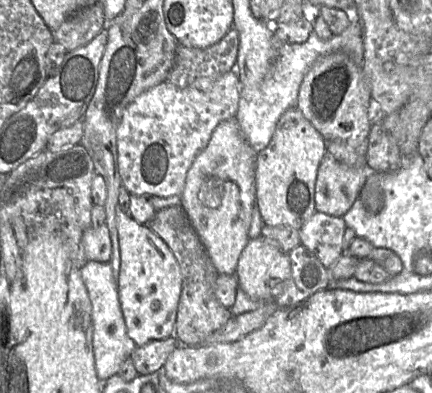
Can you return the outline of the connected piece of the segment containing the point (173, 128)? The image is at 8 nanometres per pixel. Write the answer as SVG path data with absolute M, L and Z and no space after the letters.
M236 70L215 79L207 89L178 87L164 81L138 96L125 109L117 127L117 163L122 185L130 195L157 197L180 196L186 176L198 153L207 145L214 129L223 121L233 119L240 100L240 79Z

